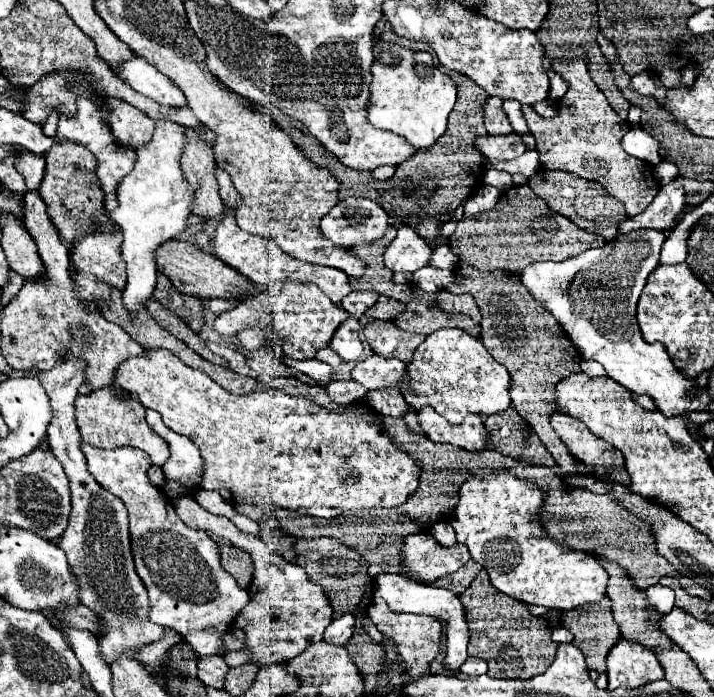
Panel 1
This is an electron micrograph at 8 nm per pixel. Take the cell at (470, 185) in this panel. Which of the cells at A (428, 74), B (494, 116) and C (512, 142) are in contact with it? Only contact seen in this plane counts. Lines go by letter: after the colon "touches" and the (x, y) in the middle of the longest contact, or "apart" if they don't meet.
A: touches (447, 117)
B: touches (483, 115)
C: touches (477, 146)

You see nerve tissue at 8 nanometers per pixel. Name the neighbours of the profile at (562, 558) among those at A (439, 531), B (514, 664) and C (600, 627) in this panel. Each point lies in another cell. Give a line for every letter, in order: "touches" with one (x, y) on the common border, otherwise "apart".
A: touches (454, 531)
B: touches (500, 590)
C: touches (586, 604)

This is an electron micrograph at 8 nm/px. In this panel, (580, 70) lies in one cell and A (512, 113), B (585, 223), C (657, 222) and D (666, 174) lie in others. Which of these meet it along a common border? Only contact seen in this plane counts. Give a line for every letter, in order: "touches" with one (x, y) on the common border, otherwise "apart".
A: touches (524, 118)
B: touches (591, 180)
C: touches (648, 204)
D: touches (655, 177)

